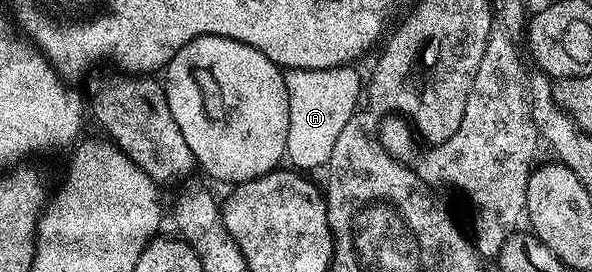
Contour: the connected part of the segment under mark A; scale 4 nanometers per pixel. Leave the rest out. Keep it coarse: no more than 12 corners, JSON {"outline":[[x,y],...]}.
{"outline":[[348,64],[289,70],[286,158],[327,167],[362,98]]}

